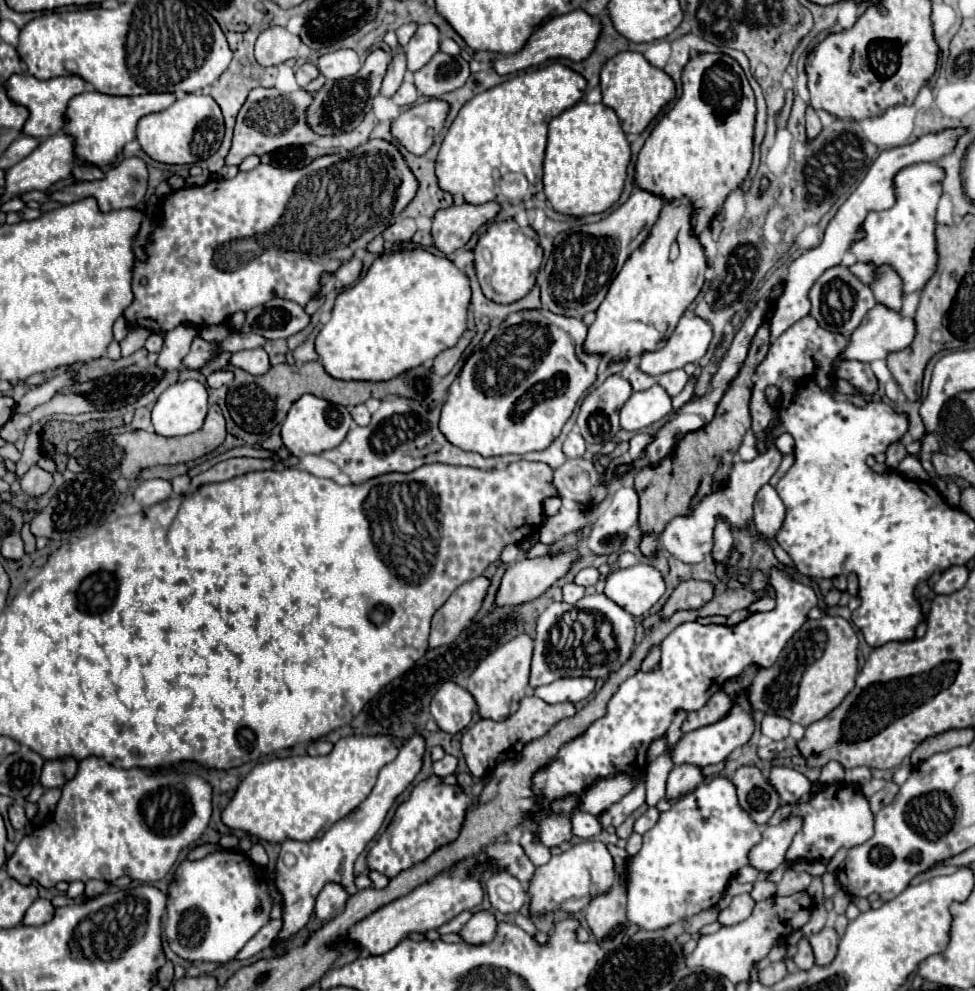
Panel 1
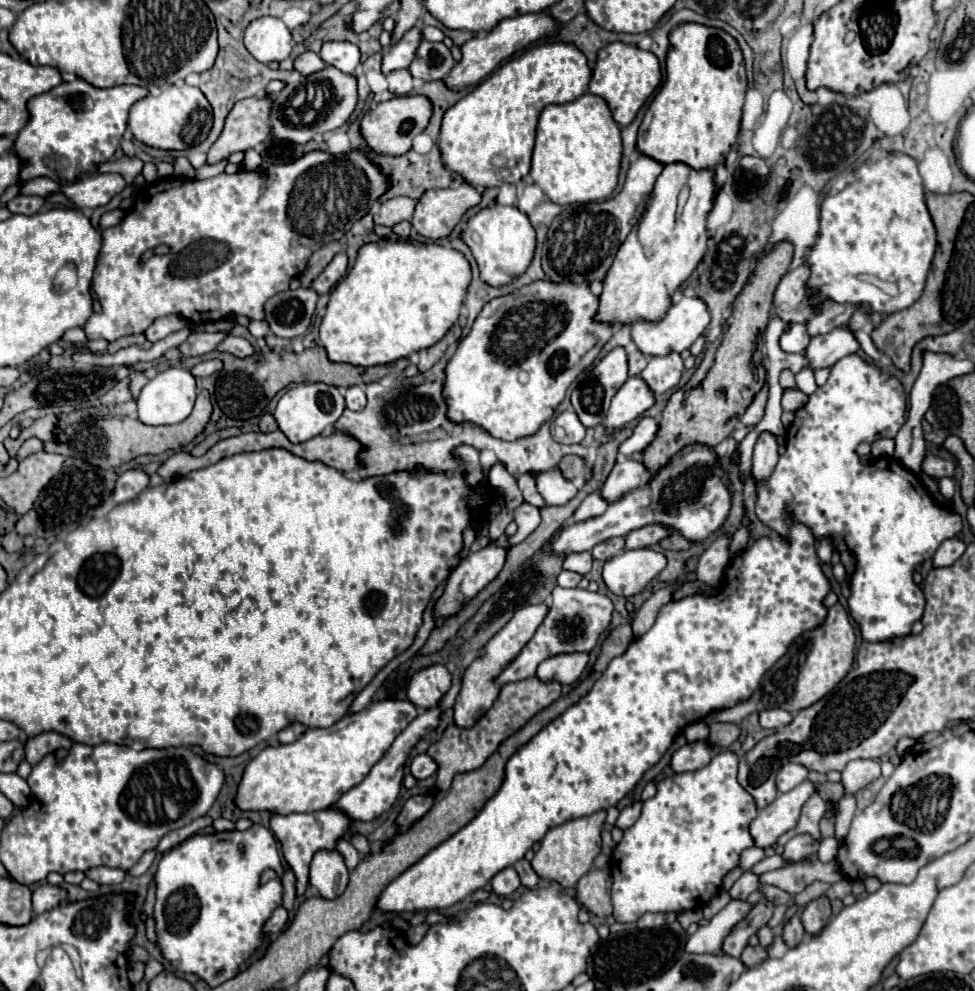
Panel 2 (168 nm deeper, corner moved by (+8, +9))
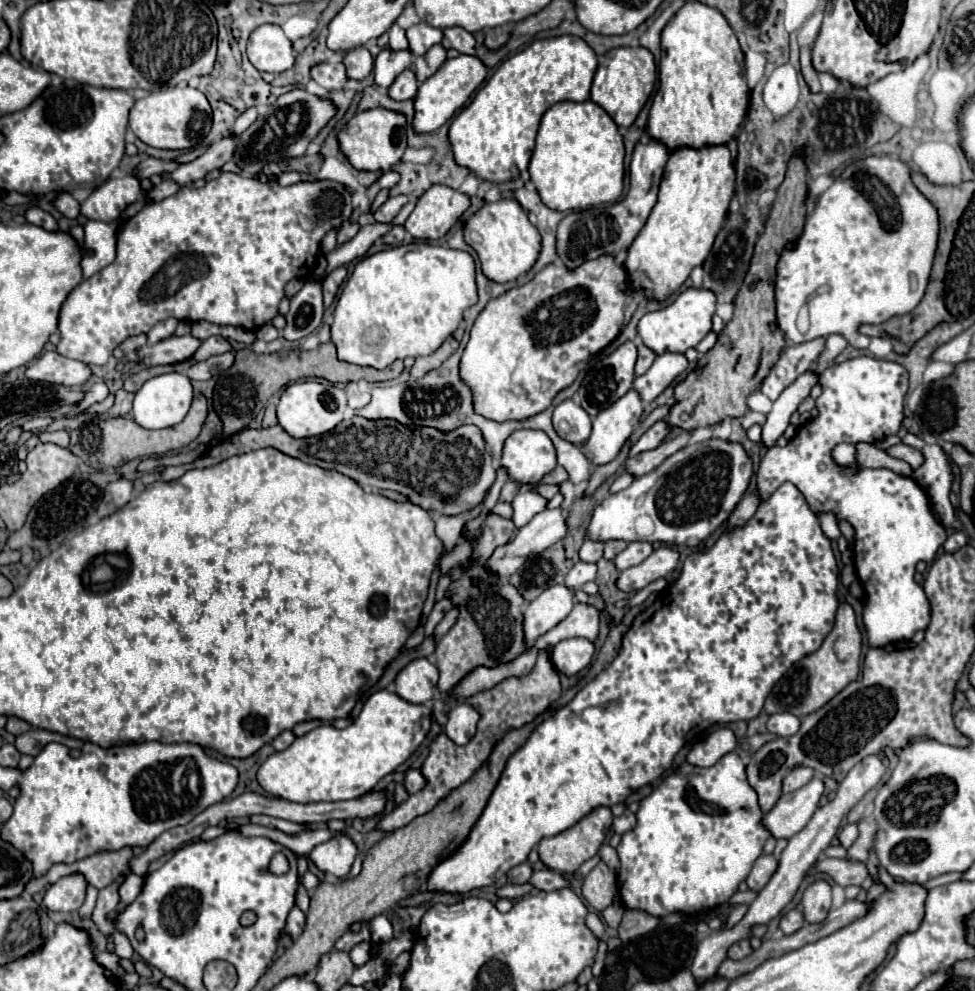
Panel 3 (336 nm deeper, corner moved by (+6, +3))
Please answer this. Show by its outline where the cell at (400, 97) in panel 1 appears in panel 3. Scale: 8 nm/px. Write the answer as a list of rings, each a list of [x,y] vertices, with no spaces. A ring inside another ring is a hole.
[[[404,70],[388,88],[388,96],[392,100],[412,100],[414,94],[418,92],[418,80],[412,70]]]

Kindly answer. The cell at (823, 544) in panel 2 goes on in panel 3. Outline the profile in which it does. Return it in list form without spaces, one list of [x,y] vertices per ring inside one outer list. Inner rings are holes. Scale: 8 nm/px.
[[[820,514],[820,526],[822,526],[822,532],[826,534],[826,538],[830,538],[832,542],[840,538],[840,530],[838,530],[838,522],[836,522],[834,514]]]

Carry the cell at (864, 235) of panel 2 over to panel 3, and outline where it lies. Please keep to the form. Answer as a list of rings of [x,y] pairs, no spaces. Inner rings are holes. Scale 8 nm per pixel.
[[[870,156],[864,158],[860,162],[854,162],[850,166],[844,168],[844,172],[834,180],[834,184],[820,196],[814,212],[806,218],[806,226],[802,236],[796,242],[796,248],[792,250],[784,250],[782,258],[778,262],[778,274],[776,274],[776,312],[778,312],[778,326],[784,334],[784,338],[792,344],[802,344],[806,340],[812,340],[816,336],[830,336],[830,334],[842,334],[852,348],[864,350],[868,348],[868,338],[862,338],[862,334],[858,332],[858,328],[862,324],[882,324],[886,320],[890,320],[892,316],[902,316],[912,312],[918,302],[922,300],[926,286],[928,286],[928,278],[930,278],[930,270],[932,270],[932,260],[936,254],[936,242],[938,242],[938,214],[936,208],[930,204],[928,198],[924,198],[918,188],[914,186],[912,178],[910,178],[910,168],[892,156]],[[806,312],[808,316],[808,330],[800,332],[798,330],[798,318],[800,314]]]

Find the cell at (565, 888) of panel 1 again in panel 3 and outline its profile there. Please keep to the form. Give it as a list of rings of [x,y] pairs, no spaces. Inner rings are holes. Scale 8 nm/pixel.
[[[596,808],[596,810],[592,810],[586,818],[582,818],[572,828],[564,830],[564,832],[560,832],[556,836],[540,840],[540,844],[538,844],[540,862],[548,870],[554,870],[558,874],[574,874],[580,868],[580,864],[584,864],[586,860],[590,860],[592,856],[596,856],[598,848],[602,846],[602,842],[606,840],[608,832],[610,832],[610,826],[612,826],[610,808]]]

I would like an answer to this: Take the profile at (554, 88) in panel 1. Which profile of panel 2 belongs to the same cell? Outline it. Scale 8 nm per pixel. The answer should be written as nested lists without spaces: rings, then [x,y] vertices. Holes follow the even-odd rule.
[[[546,42],[496,68],[464,98],[446,110],[438,148],[446,168],[464,176],[476,188],[500,186],[520,162],[530,166],[538,116],[548,104],[564,104],[588,90],[592,70],[586,56],[568,42]]]

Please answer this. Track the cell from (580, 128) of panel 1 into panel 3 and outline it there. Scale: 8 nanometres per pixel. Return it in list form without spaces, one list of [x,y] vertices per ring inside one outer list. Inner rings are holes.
[[[558,102],[540,122],[530,178],[542,202],[558,212],[614,202],[624,186],[624,144],[614,120],[596,102]]]

